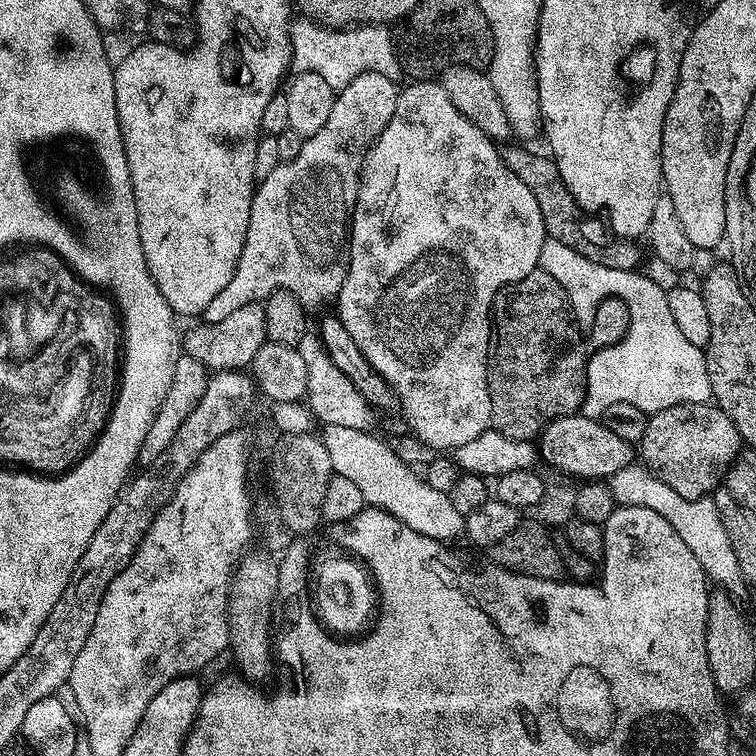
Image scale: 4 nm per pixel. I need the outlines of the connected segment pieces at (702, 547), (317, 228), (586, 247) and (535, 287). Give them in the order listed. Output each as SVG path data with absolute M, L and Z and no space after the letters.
M629 466L618 470L618 474L610 477L612 493L620 506L642 506L646 510L654 510L654 514L662 514L670 526L674 526L674 534L686 542L690 554L698 558L698 566L702 566L705 576L716 586L726 586L731 580L741 579L740 567L734 558L734 546L730 546L730 534L726 534L726 526L722 526L720 509L717 501L708 496L700 496L697 500L682 498L682 494L670 490L656 475L643 466Z
M358 74L354 82L337 91L334 110L330 110L326 126L322 126L318 134L305 139L302 150L298 150L298 158L276 164L274 170L270 170L270 174L257 183L252 193L250 226L246 226L246 246L242 246L242 258L238 258L234 278L230 278L230 283L211 300L210 306L206 306L202 314L203 323L219 323L234 310L247 303L262 302L280 288L295 294L305 306L320 304L331 296L332 299L339 297L348 269L350 221L360 189L360 167L364 165L364 153L378 134L382 134L386 122L394 118L401 94L396 83L393 77L386 74Z
M531 147L503 149L504 164L526 182L526 187L538 198L538 206L542 210L545 233L551 239L562 242L562 246L570 246L582 258L590 258L590 262L598 262L598 266L610 266L610 270L637 271L640 264L640 248L636 240L626 240L623 236L611 236L603 219L592 214L585 214L578 202L570 194L566 182L562 182L562 174L558 174L558 166L551 155L539 156L531 152Z
M535 268L526 278L508 284L492 303L494 343L488 361L488 389L490 390L491 427L511 440L539 437L550 421L560 416L571 416L581 411L585 390L585 339L573 320L564 287L550 274Z

